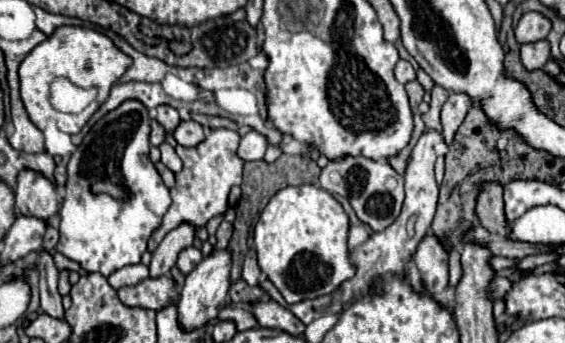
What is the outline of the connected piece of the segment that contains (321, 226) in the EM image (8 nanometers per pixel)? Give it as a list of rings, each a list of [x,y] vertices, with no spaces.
[[[299,185],[299,187],[285,187],[277,191],[271,201],[265,205],[255,231],[255,251],[261,271],[269,277],[269,281],[279,289],[287,303],[299,303],[305,299],[317,299],[335,291],[343,281],[355,275],[355,265],[349,259],[347,247],[347,231],[349,231],[349,217],[343,211],[341,203],[317,185]]]

